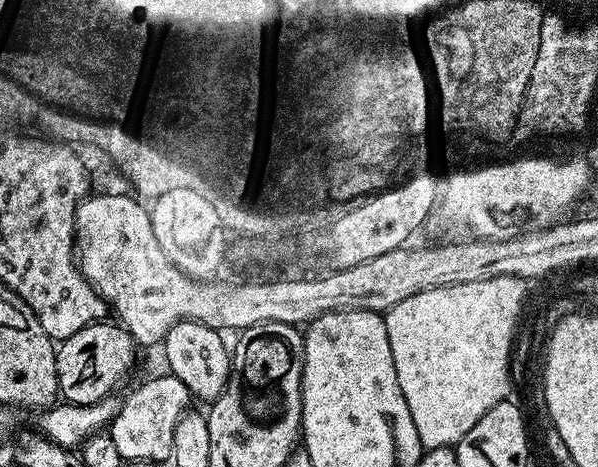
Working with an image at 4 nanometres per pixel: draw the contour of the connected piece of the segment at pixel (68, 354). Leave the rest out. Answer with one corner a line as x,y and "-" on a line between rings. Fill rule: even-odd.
102,319
83,327
79,331
75,331
75,335
71,335
66,341
60,342
56,346
59,393
70,405
94,405
96,401
102,401
103,398
110,396
114,392
113,388
128,375
129,368
132,367
133,360
137,357
139,346
133,340
132,335
120,323
110,321

